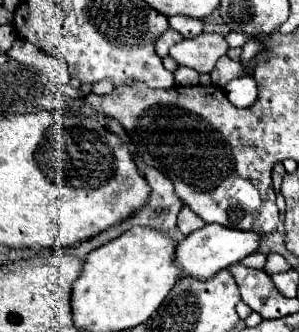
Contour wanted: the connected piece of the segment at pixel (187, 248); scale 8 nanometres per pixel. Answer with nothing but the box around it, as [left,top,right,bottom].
[175,224,261,280]

